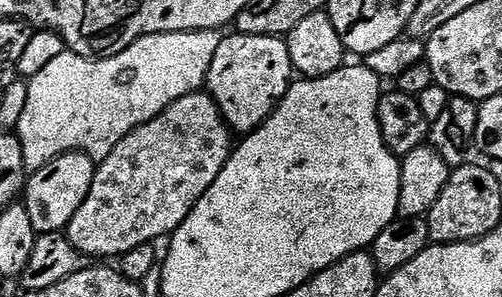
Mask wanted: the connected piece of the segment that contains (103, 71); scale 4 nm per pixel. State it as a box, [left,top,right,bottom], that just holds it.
[17,31,224,172]

